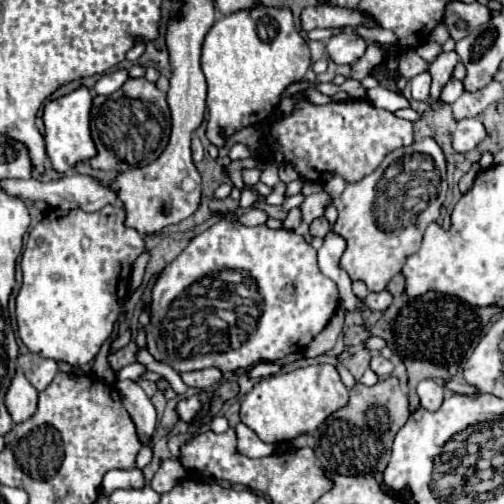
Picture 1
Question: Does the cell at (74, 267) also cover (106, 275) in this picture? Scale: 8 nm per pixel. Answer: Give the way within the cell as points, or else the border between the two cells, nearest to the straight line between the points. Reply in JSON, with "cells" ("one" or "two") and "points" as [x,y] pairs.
{"cells":"one","points":[[80,280]]}

